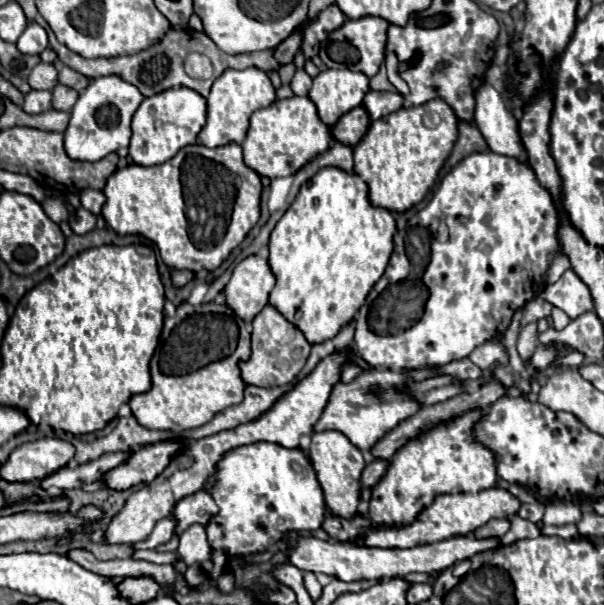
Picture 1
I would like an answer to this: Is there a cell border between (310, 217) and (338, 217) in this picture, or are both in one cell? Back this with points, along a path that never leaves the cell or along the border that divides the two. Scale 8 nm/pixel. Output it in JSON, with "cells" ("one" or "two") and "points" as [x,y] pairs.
{"cells":"one","points":[[324,210]]}

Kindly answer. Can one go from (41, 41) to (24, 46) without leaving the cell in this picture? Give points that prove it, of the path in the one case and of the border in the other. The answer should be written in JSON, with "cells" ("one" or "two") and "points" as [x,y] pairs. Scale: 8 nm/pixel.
{"cells":"one","points":[[41,39],[32,31]]}

